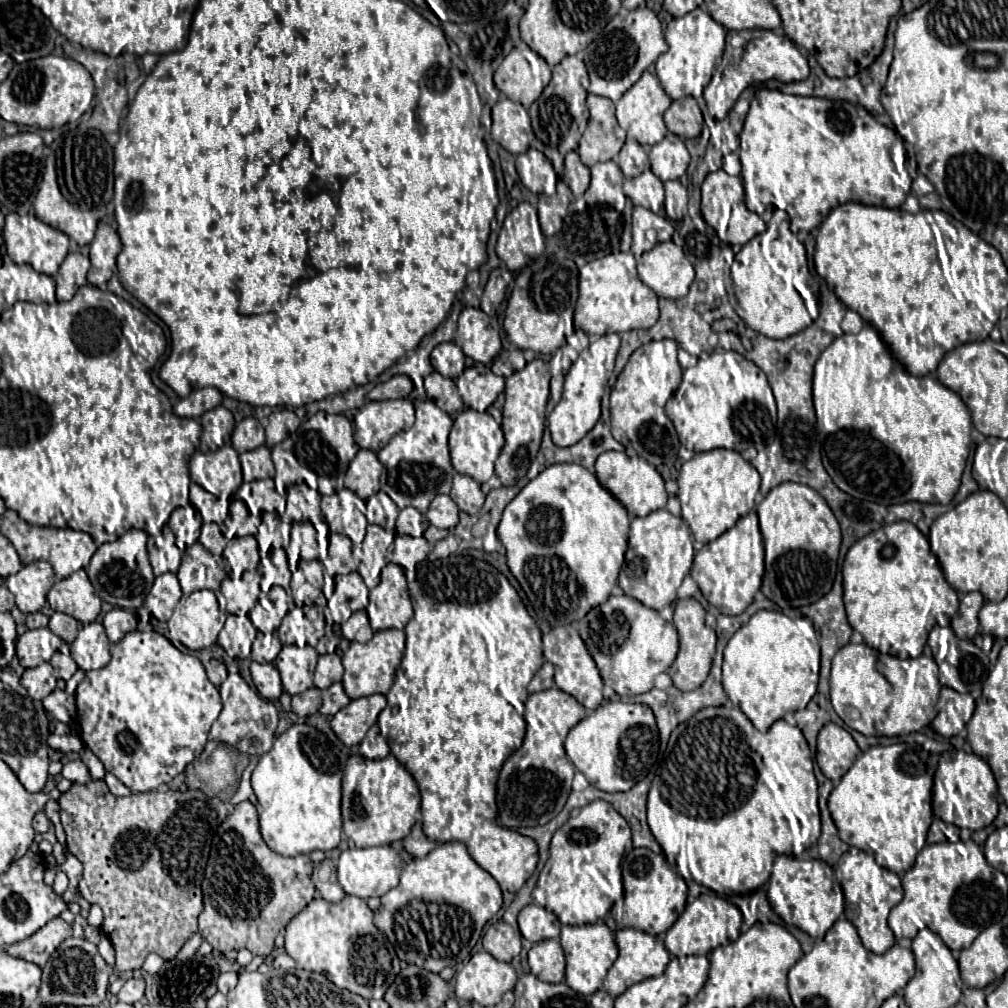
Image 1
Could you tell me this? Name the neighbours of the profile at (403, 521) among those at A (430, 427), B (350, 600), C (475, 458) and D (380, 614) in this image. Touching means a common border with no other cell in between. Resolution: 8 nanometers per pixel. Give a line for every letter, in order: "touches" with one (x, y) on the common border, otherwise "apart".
A: touches (414, 508)
B: apart
C: apart
D: apart

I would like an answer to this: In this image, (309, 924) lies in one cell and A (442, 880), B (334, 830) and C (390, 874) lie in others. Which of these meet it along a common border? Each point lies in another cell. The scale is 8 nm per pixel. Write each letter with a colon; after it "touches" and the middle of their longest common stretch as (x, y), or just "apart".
A: touches (385, 937)
B: apart
C: touches (357, 896)

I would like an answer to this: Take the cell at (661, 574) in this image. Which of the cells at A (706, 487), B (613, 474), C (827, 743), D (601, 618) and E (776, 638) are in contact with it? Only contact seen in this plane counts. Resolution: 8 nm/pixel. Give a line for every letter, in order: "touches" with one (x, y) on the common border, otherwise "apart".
A: touches (689, 528)
B: touches (649, 512)
C: apart
D: touches (640, 601)
E: apart

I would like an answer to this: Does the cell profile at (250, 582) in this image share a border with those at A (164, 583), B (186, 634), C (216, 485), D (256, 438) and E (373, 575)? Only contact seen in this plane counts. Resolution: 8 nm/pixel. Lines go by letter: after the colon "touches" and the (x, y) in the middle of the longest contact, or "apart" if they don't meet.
A: apart
B: touches (220, 608)
C: apart
D: apart
E: apart

